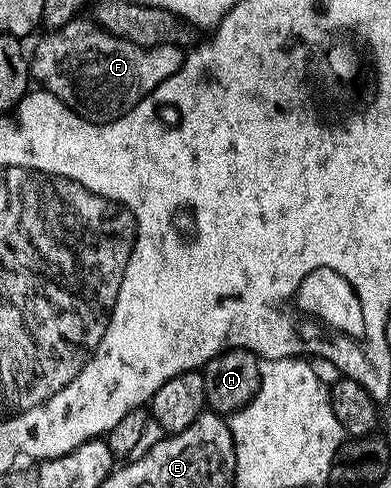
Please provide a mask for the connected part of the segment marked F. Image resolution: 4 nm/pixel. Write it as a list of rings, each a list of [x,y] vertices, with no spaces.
[[[73,20],[48,32],[48,37],[40,39],[35,54],[30,54],[29,64],[32,78],[86,121],[117,120],[183,66],[185,53],[180,46],[155,45],[147,49],[83,20]]]

